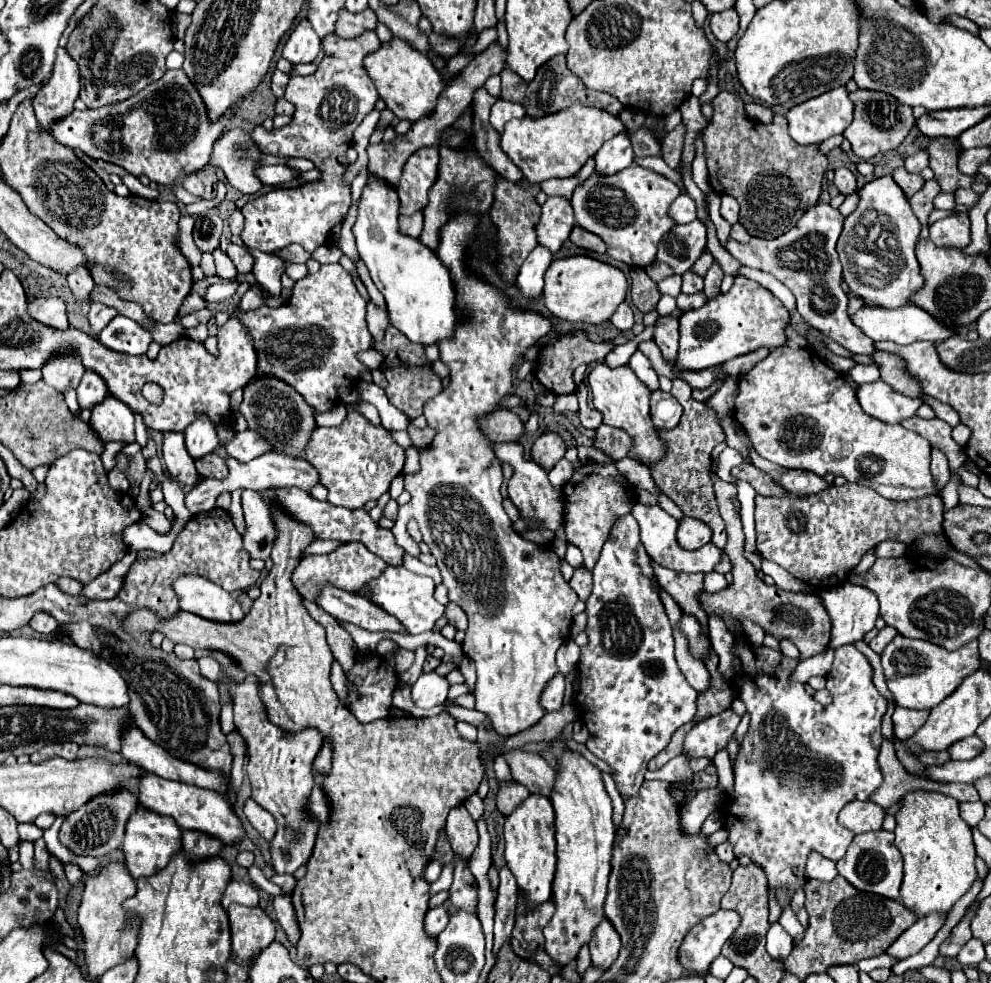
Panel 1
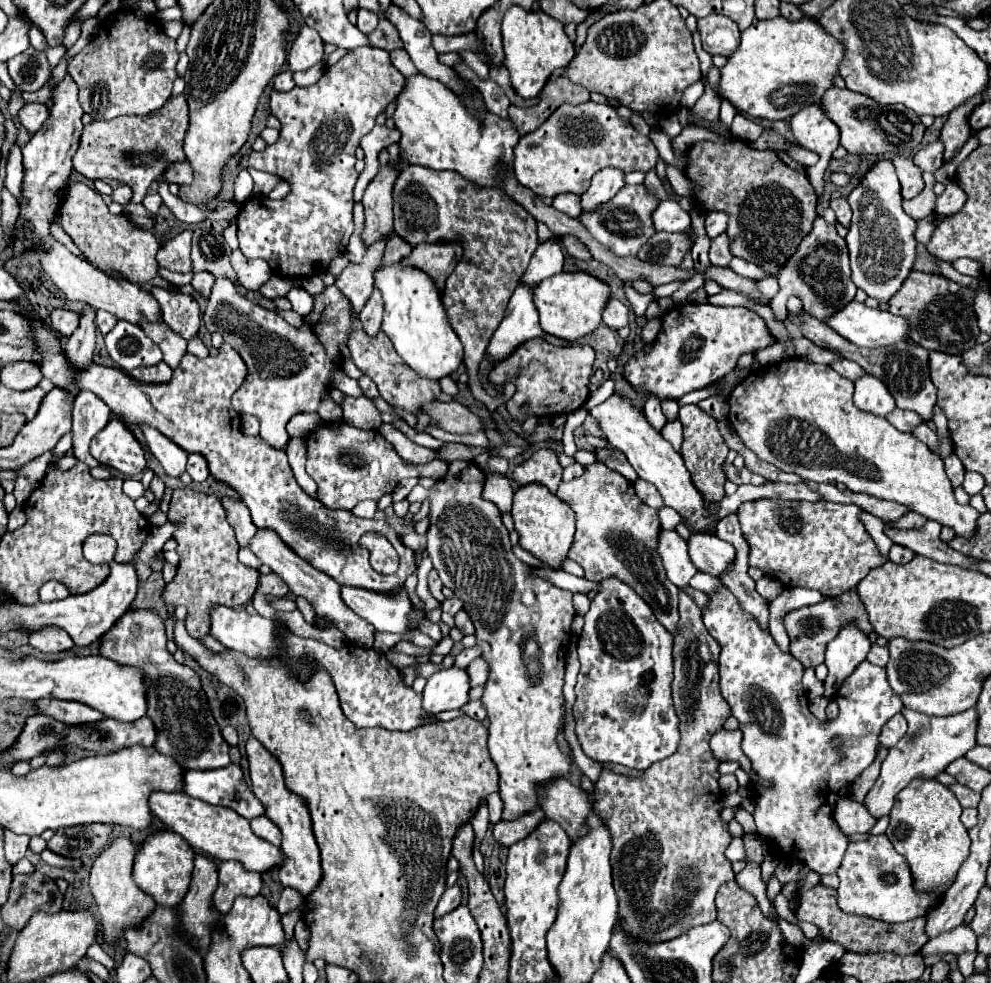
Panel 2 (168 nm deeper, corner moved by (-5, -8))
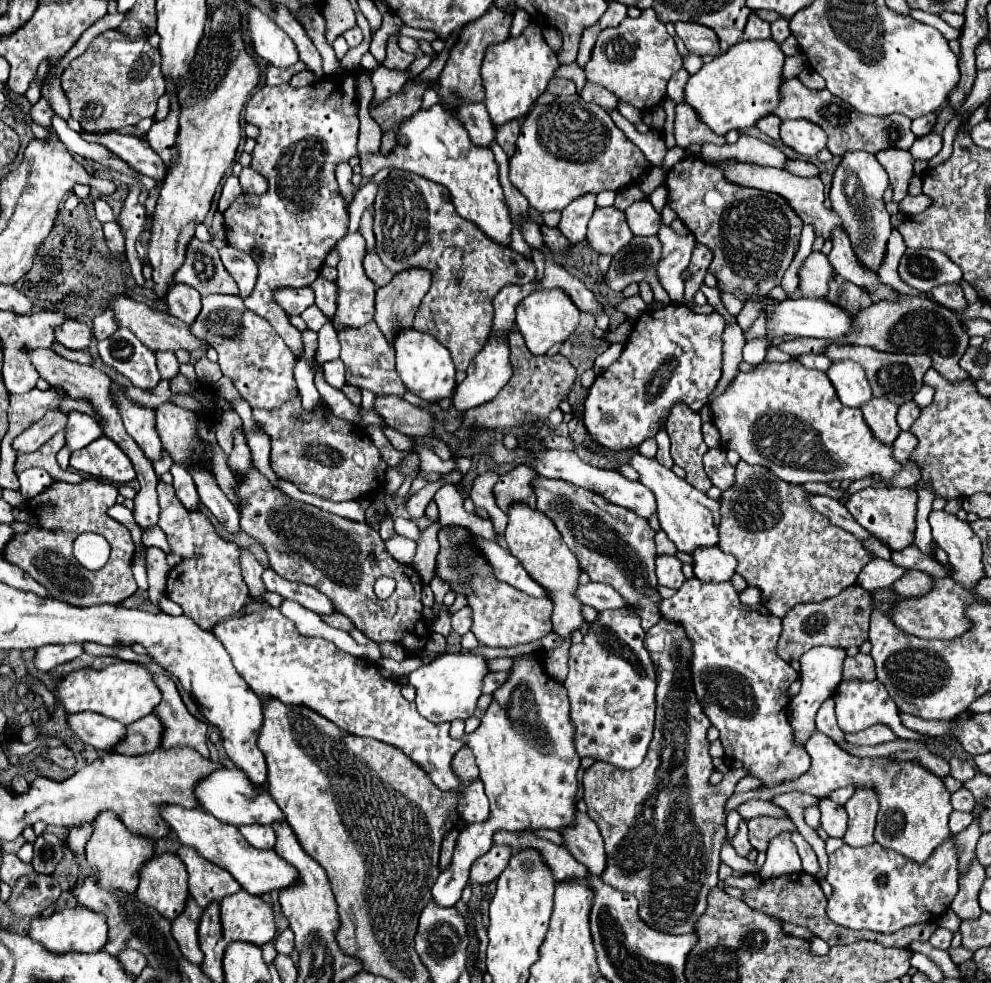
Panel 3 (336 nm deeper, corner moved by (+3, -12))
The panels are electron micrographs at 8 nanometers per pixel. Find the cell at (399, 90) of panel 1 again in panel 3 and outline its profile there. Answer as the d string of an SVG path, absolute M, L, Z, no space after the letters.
M440 103L428 111L418 111L414 117L406 119L400 133L408 139L408 147L396 145L390 155L358 155L359 165L362 167L362 181L356 185L356 191L362 189L370 181L370 177L384 167L422 175L434 183L444 185L450 191L450 199L460 217L466 217L468 221L478 225L478 229L494 243L510 247L510 235L514 225L498 181L498 165L494 161L494 153L490 149L474 149L474 145L470 145L470 137L466 137L466 129L462 129L462 123L452 111L444 109Z

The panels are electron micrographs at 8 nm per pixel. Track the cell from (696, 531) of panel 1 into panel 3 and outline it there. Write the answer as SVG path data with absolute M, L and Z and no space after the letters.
M718 547L698 549L698 553L692 553L692 559L694 559L694 575L700 581L708 581L708 583L730 581L738 565L734 557L722 553Z

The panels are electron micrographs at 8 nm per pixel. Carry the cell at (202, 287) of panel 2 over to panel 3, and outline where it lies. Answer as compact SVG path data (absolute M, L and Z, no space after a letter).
M176 283L168 291L166 303L168 303L168 313L184 321L186 325L192 325L194 317L198 317L200 313L200 293L182 283Z

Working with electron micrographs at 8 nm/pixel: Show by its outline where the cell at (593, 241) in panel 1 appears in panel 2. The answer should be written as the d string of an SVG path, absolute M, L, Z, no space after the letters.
M566 235L566 237L562 237L562 245L564 245L566 251L568 251L572 257L576 257L576 259L586 259L586 261L592 259L588 247L586 247L578 237L574 237L574 235Z

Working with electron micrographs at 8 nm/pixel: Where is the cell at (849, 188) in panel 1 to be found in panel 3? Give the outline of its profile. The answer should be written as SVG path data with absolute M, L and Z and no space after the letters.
M838 229L838 233L834 233L834 241L832 241L832 251L828 255L832 267L836 269L836 273L840 273L842 277L846 277L848 281L852 281L854 285L866 289L870 293L870 297L874 297L876 301L896 301L898 293L890 287L880 283L878 273L870 271L868 267L864 267L860 263L860 259L856 257L850 239Z

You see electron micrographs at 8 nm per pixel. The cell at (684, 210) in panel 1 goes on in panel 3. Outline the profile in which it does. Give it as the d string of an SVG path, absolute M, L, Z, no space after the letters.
M648 199L632 203L626 211L626 223L634 235L646 237L646 235L656 235L658 225L660 225L660 215L654 211Z

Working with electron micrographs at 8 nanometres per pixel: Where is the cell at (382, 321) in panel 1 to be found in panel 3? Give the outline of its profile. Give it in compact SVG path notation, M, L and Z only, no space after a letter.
M352 233L342 237L342 241L336 243L336 251L340 253L340 263L338 263L338 279L336 279L336 313L332 317L334 329L342 331L346 327L362 327L364 323L372 321L374 317L374 293L376 293L376 285L364 275L362 269L362 259L364 259L364 251L366 251L366 243L364 237L360 233Z

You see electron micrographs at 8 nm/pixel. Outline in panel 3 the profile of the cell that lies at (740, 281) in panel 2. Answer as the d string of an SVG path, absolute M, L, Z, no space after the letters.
M834 345L826 349L826 355L832 361L856 361L864 367L868 375L868 383L872 387L872 393L878 397L888 397L892 403L902 405L902 401L908 401L914 397L914 393L922 387L924 373L932 367L932 359L926 355L904 355L904 353L882 353L870 347L858 347L858 345Z

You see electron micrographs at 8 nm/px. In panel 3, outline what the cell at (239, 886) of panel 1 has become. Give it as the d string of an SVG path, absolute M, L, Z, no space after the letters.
M182 845L176 855L182 857L182 863L188 869L190 895L200 907L206 907L214 899L222 901L226 895L240 891L240 885L234 881L234 877L230 877L230 873L206 861L196 849Z

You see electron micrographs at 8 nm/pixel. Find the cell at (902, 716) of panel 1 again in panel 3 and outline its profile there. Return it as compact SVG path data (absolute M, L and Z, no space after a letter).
M874 725L864 731L844 733L844 737L852 745L880 745L880 743L888 743L888 741L896 739L894 733L890 733L890 729L886 729L886 725Z

